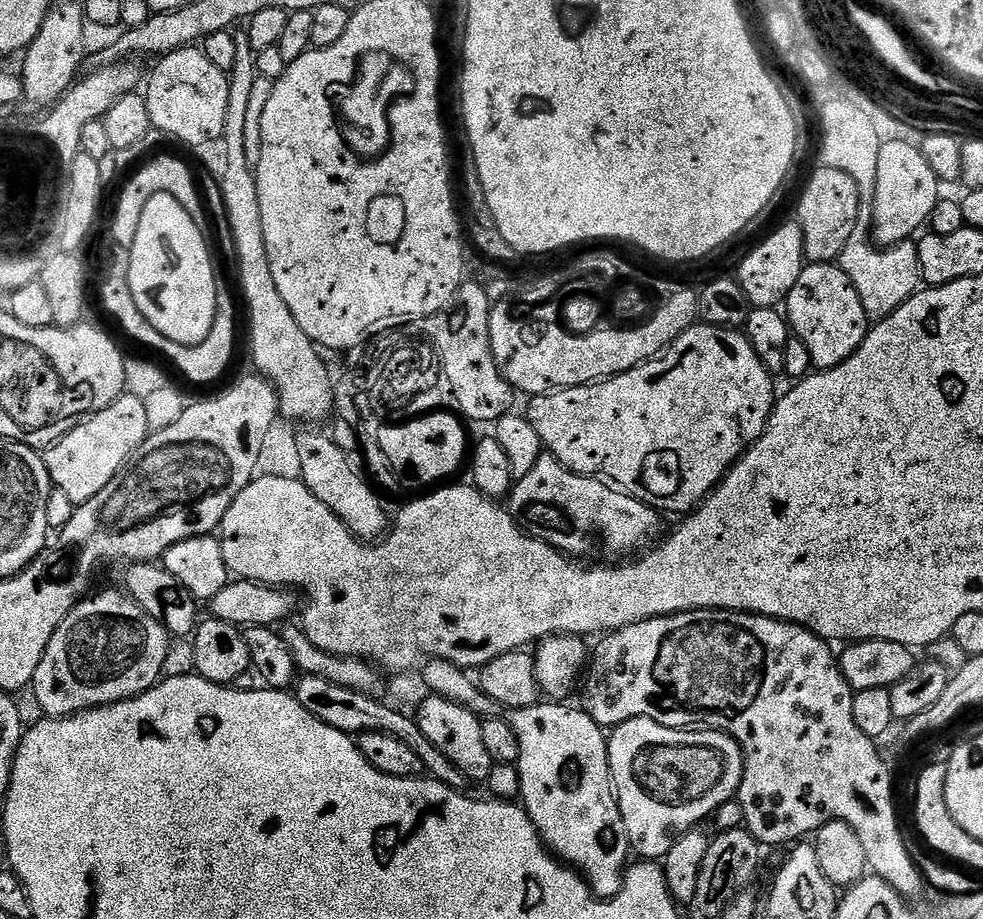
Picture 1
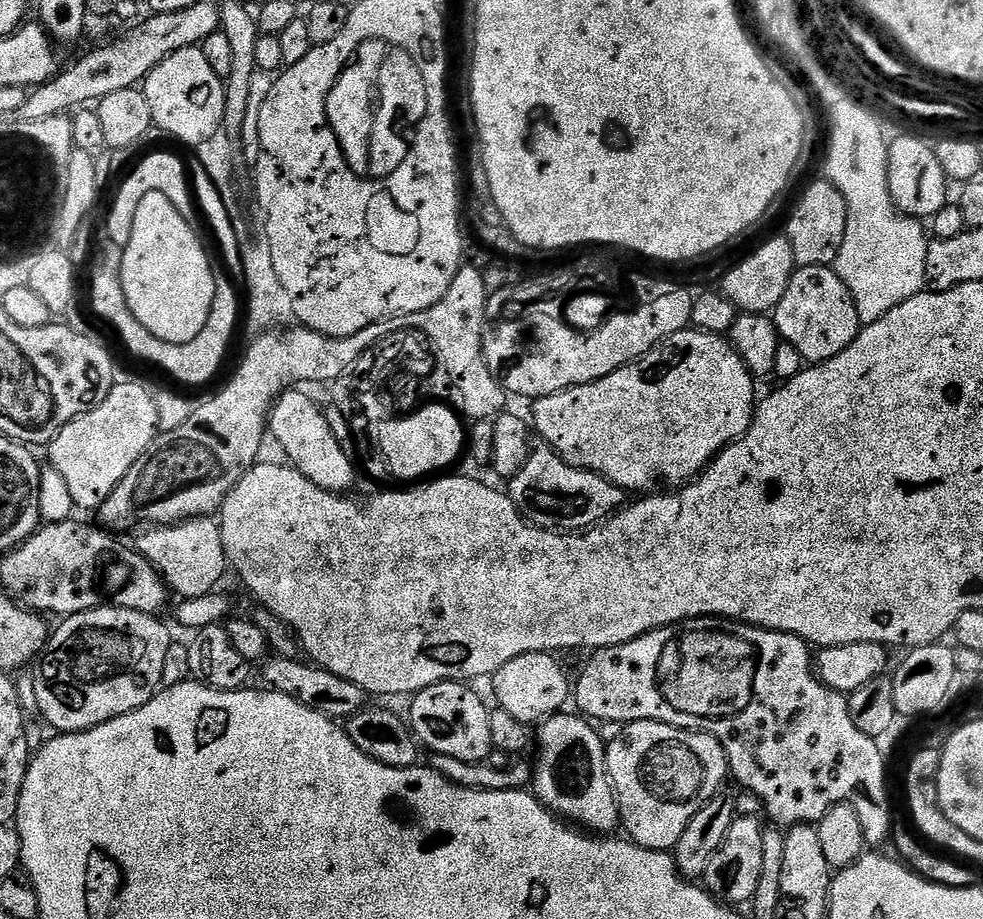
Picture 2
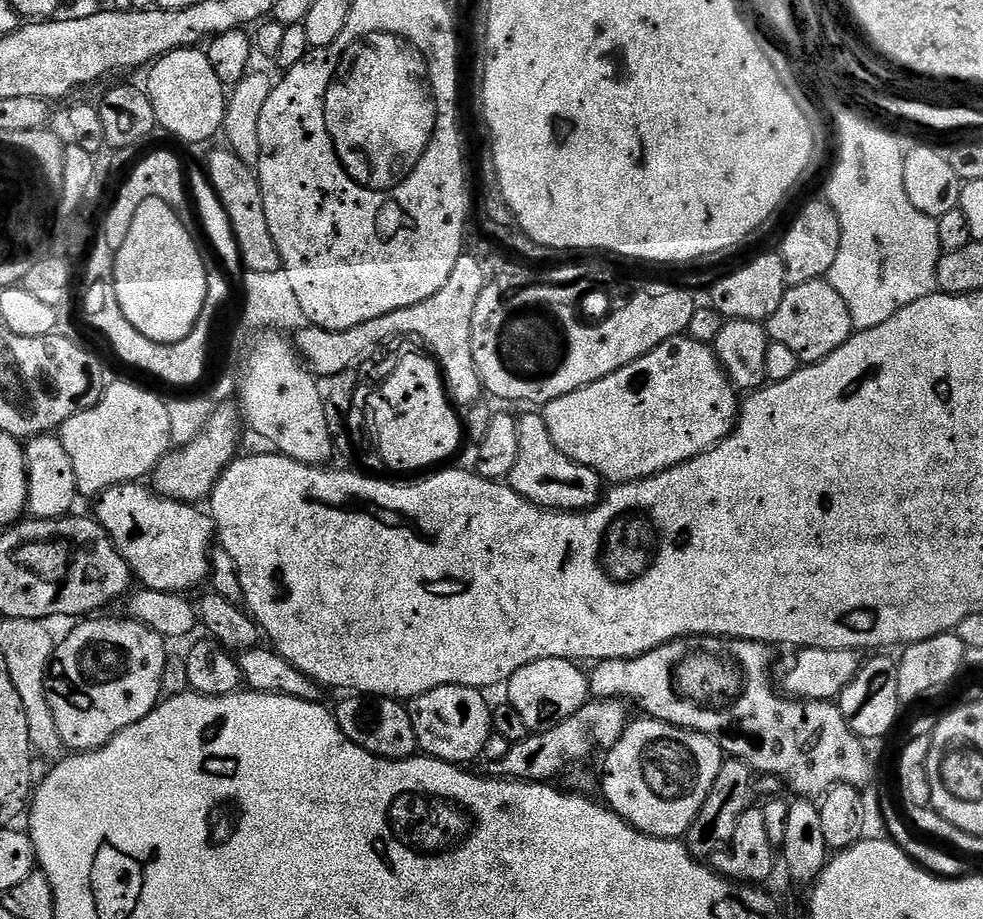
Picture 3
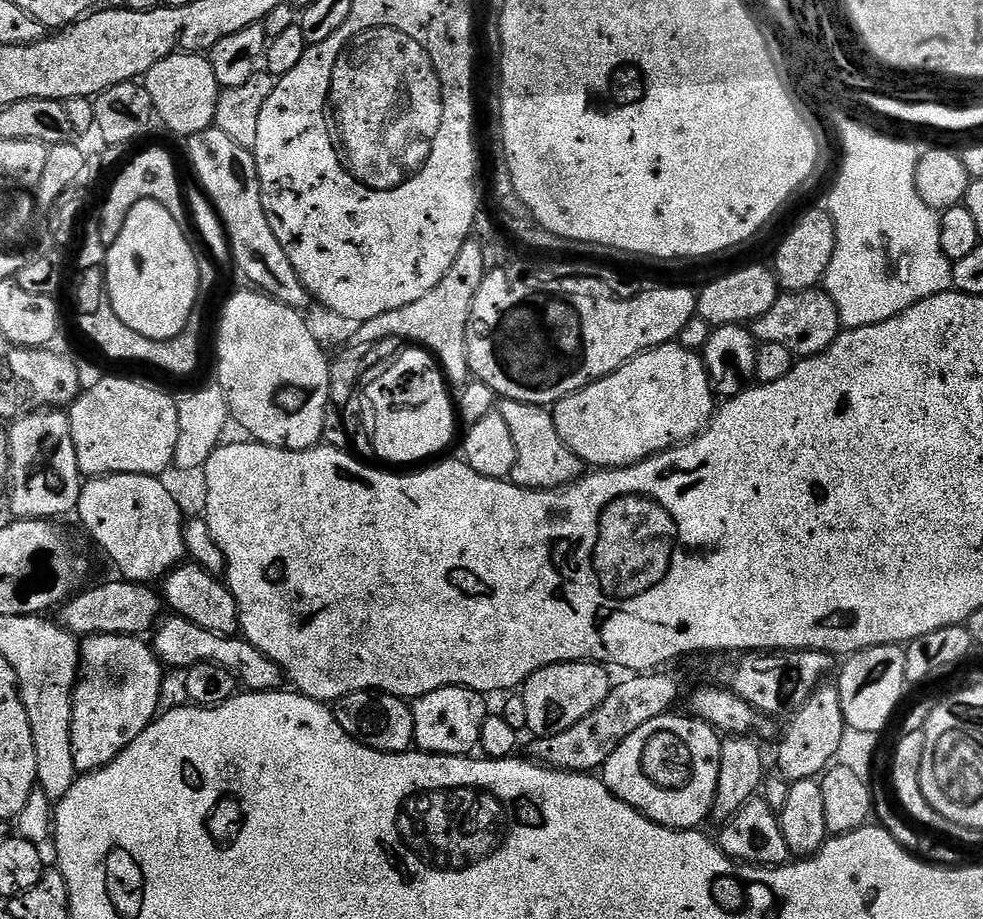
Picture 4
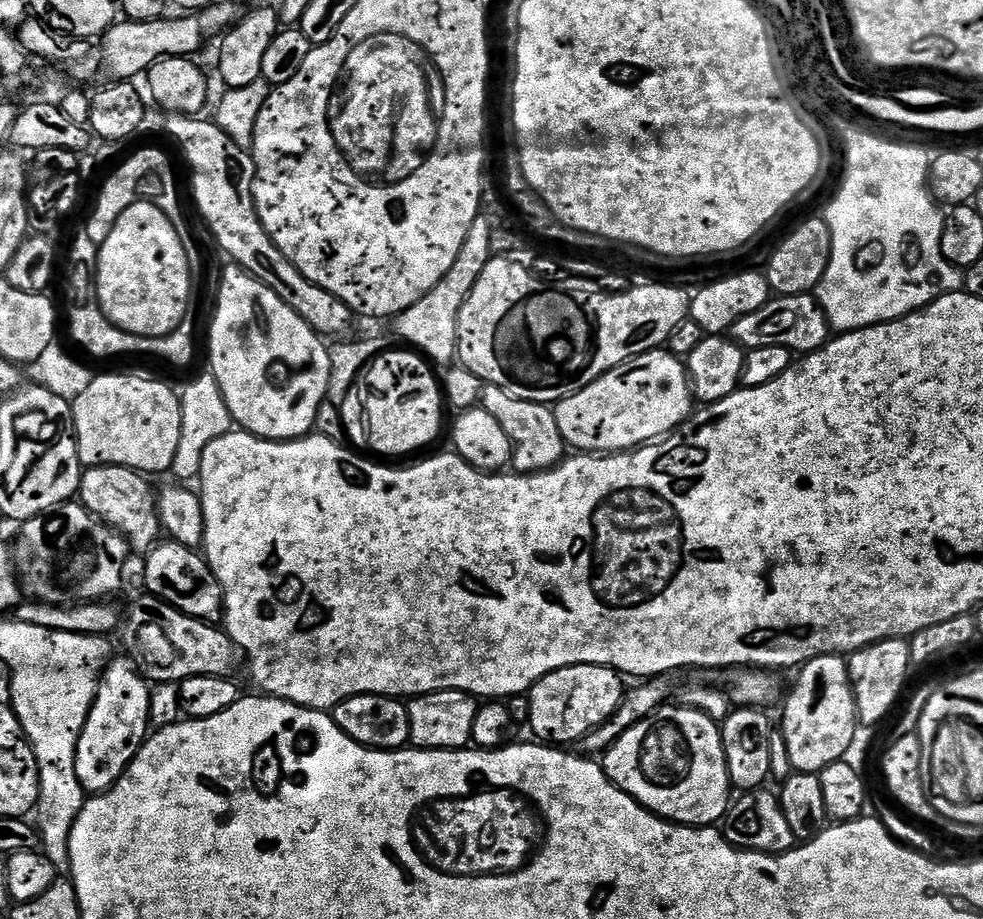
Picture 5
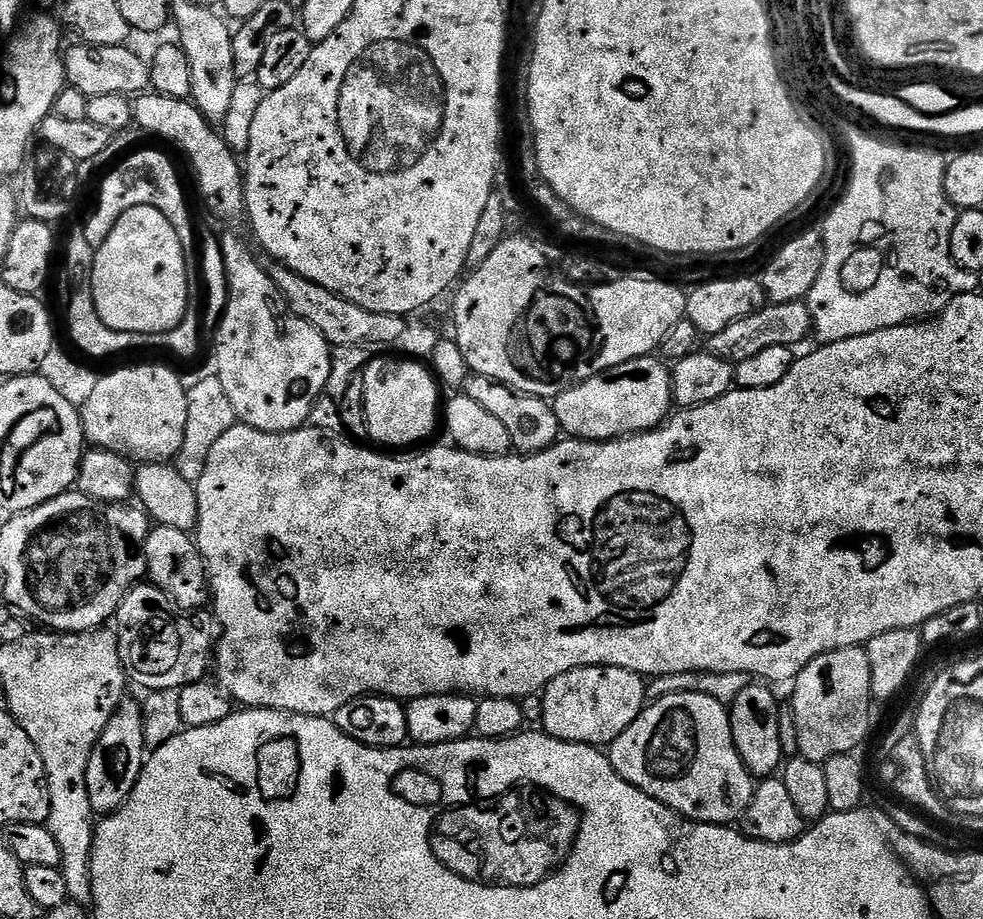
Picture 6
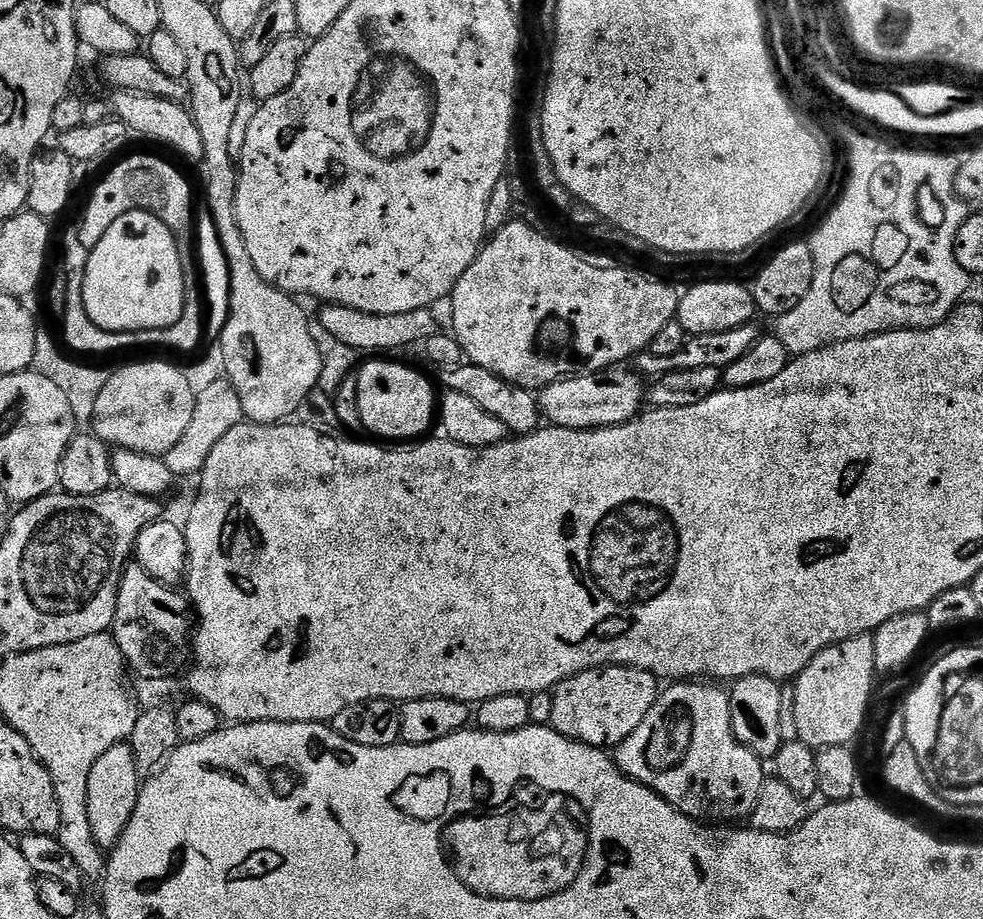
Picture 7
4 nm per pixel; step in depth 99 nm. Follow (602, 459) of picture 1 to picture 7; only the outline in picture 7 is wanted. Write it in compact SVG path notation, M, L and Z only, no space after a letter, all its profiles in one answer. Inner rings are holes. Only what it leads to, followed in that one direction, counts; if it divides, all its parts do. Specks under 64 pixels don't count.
M613 366L603 372L586 372L555 380L539 389L538 399L543 419L549 425L557 428L609 428L640 415L646 400L646 384L640 373L631 367Z

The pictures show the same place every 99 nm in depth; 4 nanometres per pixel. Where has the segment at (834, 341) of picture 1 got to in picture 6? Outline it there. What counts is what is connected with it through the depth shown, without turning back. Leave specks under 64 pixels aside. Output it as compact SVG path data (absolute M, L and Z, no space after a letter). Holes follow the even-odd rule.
M795 300L785 304L765 303L754 314L746 318L738 318L738 322L730 322L726 330L718 330L718 334L707 337L707 351L713 352L718 358L728 360L733 366L746 362L753 354L766 350L769 346L786 346L795 349L804 339L809 339L812 331L807 303Z

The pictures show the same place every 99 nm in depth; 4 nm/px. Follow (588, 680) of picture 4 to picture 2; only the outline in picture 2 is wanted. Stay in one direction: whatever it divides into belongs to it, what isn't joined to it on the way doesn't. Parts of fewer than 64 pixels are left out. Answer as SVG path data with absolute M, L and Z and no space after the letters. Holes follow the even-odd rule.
M531 652L518 654L518 658L506 662L506 666L490 677L498 707L529 726L539 725L550 716L563 713L564 703L570 700L570 676L568 680L563 666L556 660L559 659L551 652Z

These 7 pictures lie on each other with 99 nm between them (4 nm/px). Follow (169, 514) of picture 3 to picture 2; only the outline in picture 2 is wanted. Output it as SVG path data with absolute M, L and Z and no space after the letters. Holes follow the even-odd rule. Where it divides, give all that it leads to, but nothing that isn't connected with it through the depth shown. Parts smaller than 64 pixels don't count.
M212 516L183 520L181 524L152 526L139 533L138 551L156 567L169 589L185 600L200 598L217 591L221 586L224 568L229 567L228 555L222 546L219 523Z

